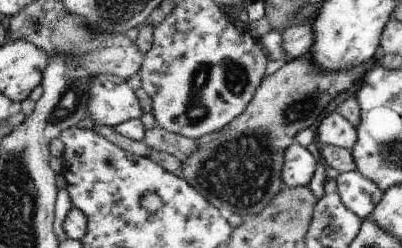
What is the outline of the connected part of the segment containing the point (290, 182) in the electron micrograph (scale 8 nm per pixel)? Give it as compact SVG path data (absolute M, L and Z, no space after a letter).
M298 142L291 145L284 159L283 180L285 185L290 188L309 185L314 169L316 169L314 155L306 147L298 145Z

